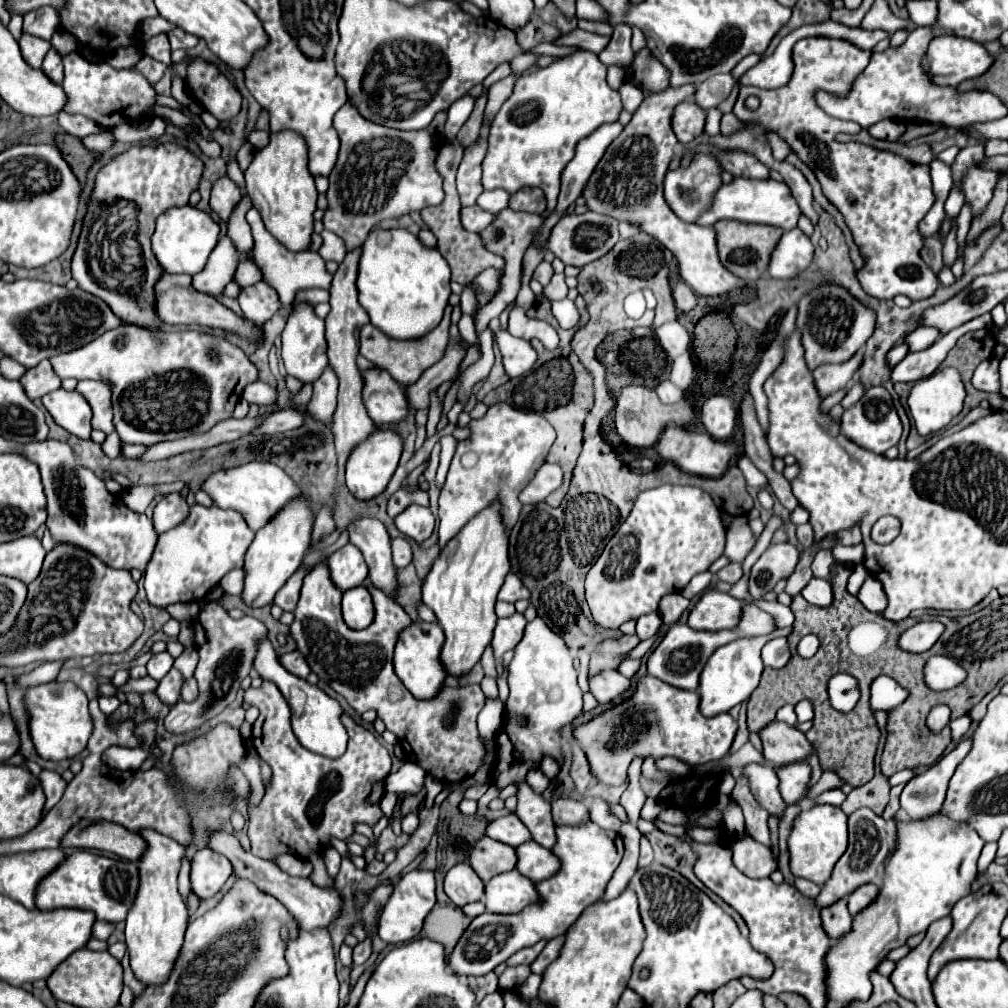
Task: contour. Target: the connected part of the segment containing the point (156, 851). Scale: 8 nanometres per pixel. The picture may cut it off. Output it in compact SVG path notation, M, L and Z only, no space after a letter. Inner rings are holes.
M149 828L139 830L139 836L145 840L147 850L137 862L139 890L127 914L125 938L135 976L145 984L161 984L169 978L169 972L173 970L187 926L187 908L177 888L177 876L181 858L185 854L185 846Z

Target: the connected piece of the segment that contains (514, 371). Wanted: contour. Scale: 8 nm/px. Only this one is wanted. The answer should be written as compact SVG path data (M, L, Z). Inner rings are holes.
M495 320L491 322L491 330L497 336L497 346L503 356L503 368L509 378L521 376L533 368L533 364L537 360L537 352L533 350L533 346L527 340L515 338L507 330L499 330L499 322L495 322Z

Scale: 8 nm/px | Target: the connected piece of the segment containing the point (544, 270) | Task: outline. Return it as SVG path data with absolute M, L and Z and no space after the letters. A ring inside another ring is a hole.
M545 260L537 266L537 270L535 270L535 274L533 274L533 278L537 278L537 280L541 282L541 286L547 286L549 280L551 280L551 276L553 276L553 268L551 268L551 264L545 262Z

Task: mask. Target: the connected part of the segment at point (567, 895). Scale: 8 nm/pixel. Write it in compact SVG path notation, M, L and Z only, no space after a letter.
M585 820L575 826L557 826L557 844L551 852L559 858L561 866L551 878L535 882L539 902L529 904L517 914L483 912L481 916L477 916L463 932L457 948L449 958L449 966L455 974L483 976L521 948L533 946L539 940L553 940L561 936L589 904L597 902L603 896L607 882L621 862L623 846L619 844L617 848L615 834L609 834L595 822Z

